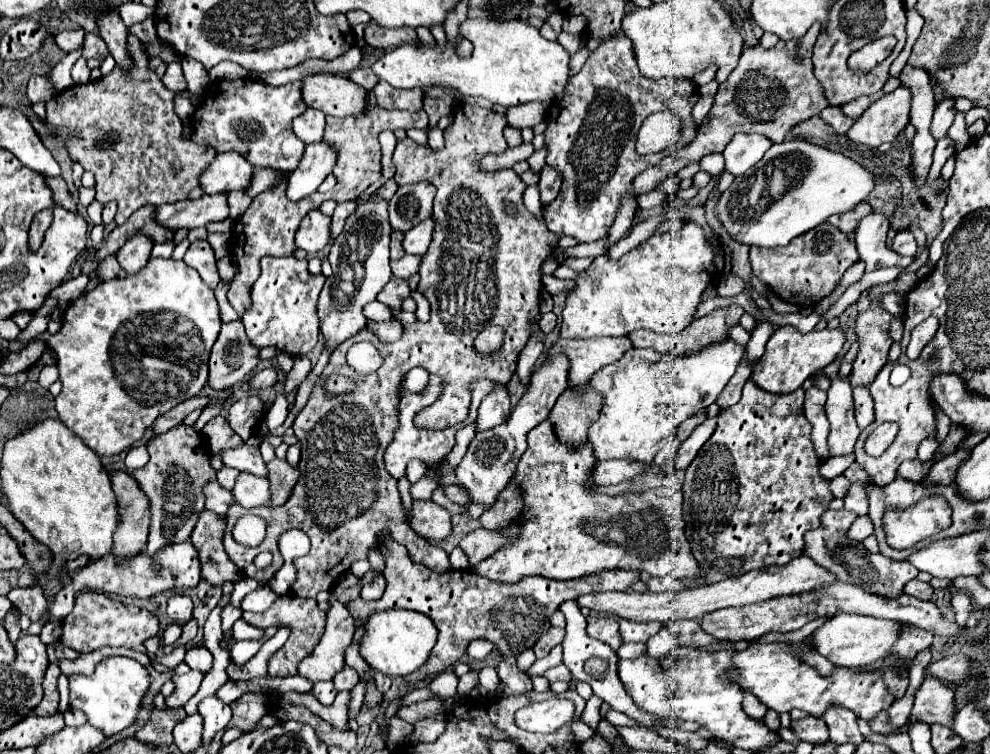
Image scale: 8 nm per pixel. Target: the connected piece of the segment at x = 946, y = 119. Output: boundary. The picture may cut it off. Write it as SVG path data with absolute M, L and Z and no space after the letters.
M944 100L936 110L934 110L934 120L932 120L932 126L930 126L930 132L932 136L938 140L942 136L946 136L948 128L952 126L954 122L954 114L956 114L956 108L954 108L954 100Z

